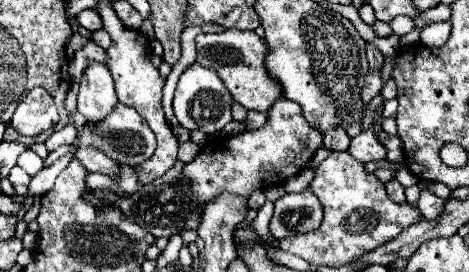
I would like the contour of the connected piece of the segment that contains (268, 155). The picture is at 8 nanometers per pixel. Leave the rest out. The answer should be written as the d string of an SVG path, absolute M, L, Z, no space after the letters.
M279 98L267 114L269 120L263 128L229 138L213 138L189 164L183 166L183 176L189 178L191 192L195 196L195 210L185 220L187 230L199 228L205 206L219 194L229 192L249 198L255 190L265 190L271 184L283 184L287 178L297 176L323 146L323 134L307 124L301 114L301 106L295 102Z

